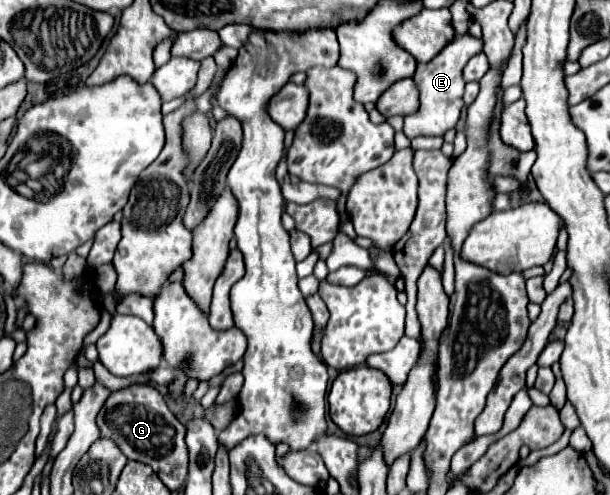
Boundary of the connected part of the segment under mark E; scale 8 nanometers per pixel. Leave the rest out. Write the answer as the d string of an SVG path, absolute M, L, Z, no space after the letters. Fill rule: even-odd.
M463 34L457 36L453 42L449 42L431 62L417 64L417 72L413 78L421 92L421 108L415 114L405 116L403 132L407 138L443 136L447 130L455 128L463 108L463 88L465 88L463 68L471 56L481 52L481 48L483 48L481 40L473 40L469 34Z

